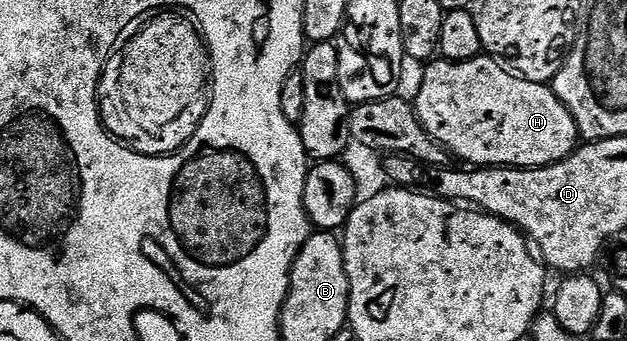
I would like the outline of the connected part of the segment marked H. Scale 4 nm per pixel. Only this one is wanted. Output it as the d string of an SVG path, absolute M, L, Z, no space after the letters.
M480 56L468 62L435 60L426 67L419 95L413 105L425 132L440 142L448 155L464 158L471 168L538 168L564 162L580 145L575 117L550 85L530 82L512 72L502 61Z

